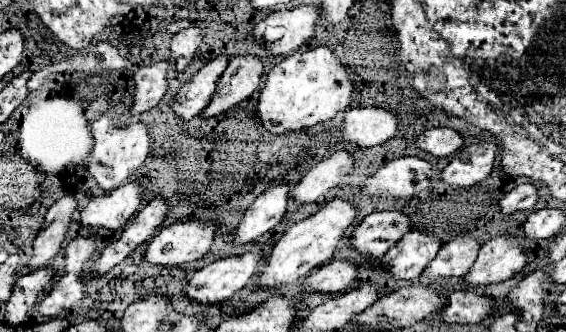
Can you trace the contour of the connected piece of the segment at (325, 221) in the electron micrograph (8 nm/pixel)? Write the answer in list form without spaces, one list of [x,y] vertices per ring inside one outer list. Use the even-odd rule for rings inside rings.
[[[334,197],[330,201],[320,203],[316,213],[312,213],[306,219],[294,223],[280,237],[280,241],[272,249],[272,255],[268,259],[268,267],[260,275],[258,285],[260,287],[280,287],[288,281],[294,281],[302,275],[308,275],[308,271],[322,265],[324,261],[330,261],[334,257],[338,241],[356,223],[356,217],[358,217],[358,205],[352,203],[352,201],[346,201],[342,197]]]

